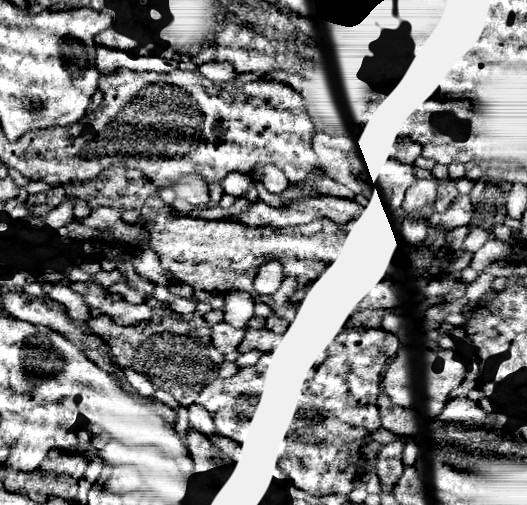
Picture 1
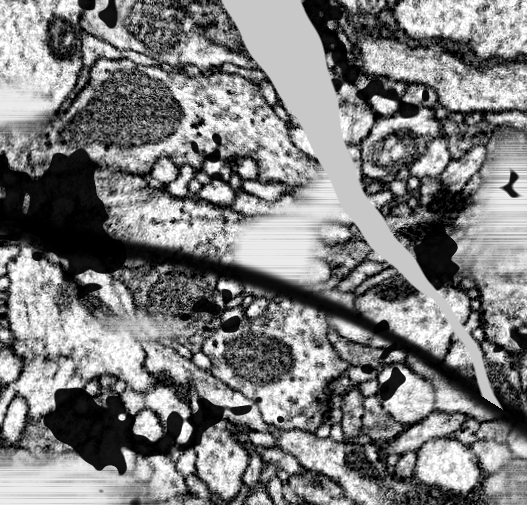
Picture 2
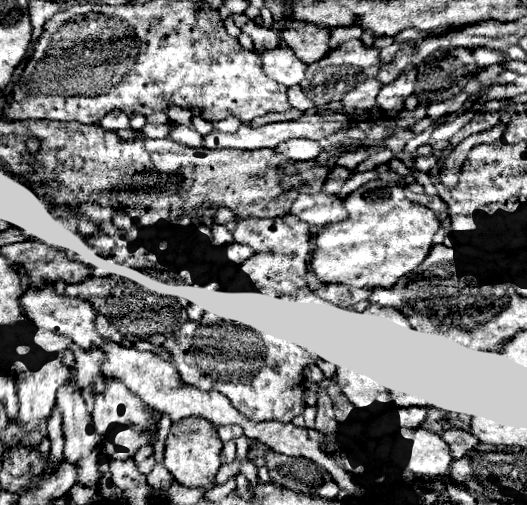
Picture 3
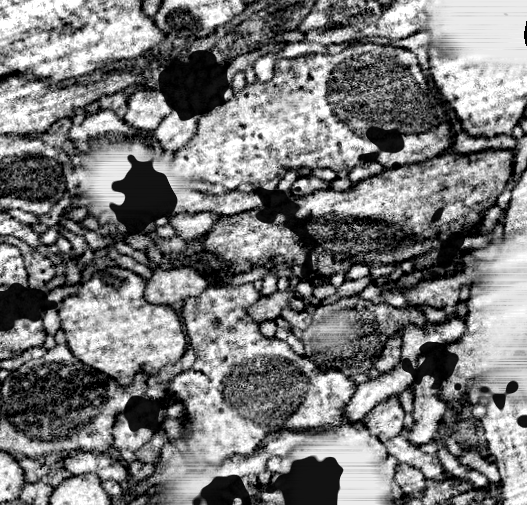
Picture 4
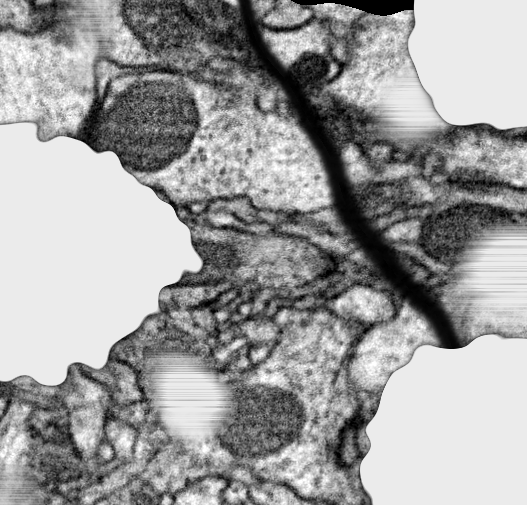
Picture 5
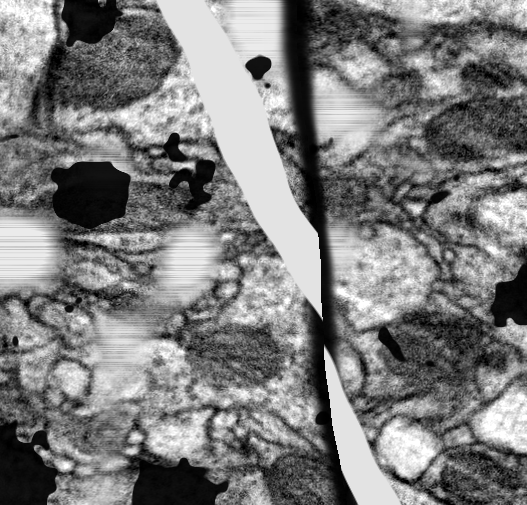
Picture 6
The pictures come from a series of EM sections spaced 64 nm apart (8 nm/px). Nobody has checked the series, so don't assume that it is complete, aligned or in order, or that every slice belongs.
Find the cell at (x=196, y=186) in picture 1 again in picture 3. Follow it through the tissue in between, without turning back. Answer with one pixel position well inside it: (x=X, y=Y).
(x=114, y=121)

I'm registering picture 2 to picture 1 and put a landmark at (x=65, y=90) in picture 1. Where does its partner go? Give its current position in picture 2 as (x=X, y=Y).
(x=49, y=68)

